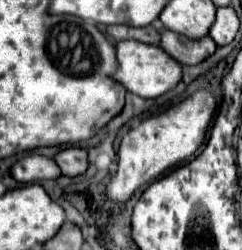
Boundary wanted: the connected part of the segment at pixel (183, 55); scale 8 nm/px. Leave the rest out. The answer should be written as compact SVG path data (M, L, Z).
M158 30L160 32L160 46L164 52L168 52L176 62L182 66L192 66L202 60L206 60L216 50L216 42L210 36L192 40L184 38L182 34L176 34L172 30Z

